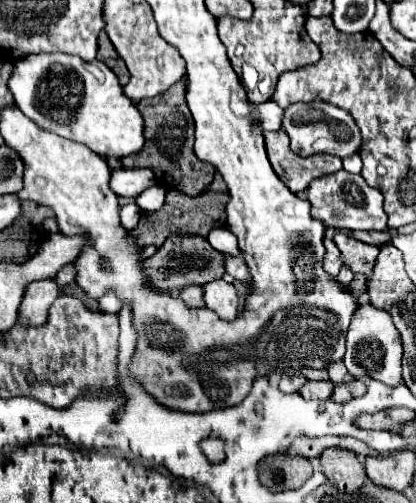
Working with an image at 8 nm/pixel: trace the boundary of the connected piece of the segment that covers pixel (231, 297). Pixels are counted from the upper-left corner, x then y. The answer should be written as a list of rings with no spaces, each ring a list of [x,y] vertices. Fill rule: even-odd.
[[[223,279],[211,281],[203,287],[205,291],[205,307],[213,309],[221,319],[233,321],[237,317],[237,307],[239,307],[239,297],[237,291],[231,283],[225,283]]]

